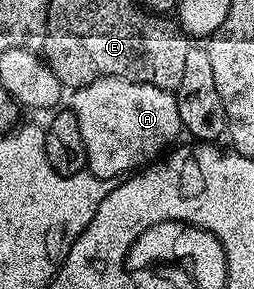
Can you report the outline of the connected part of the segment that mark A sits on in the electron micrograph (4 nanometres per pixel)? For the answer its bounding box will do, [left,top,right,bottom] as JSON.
[72,75,182,181]

